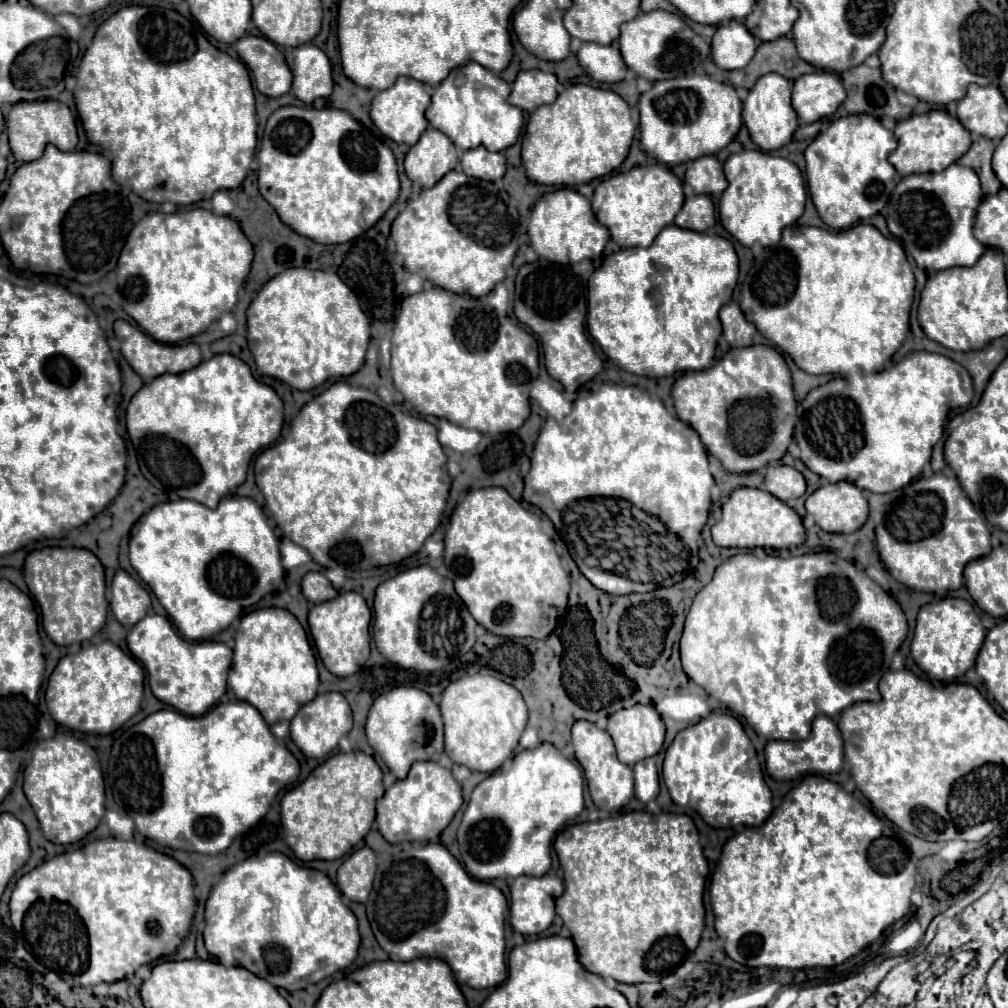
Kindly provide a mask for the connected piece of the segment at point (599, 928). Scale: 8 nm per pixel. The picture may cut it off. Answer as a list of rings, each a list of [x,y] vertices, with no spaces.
[[[637,810],[637,812],[627,812],[627,814],[607,818],[607,820],[573,824],[573,826],[567,826],[563,832],[559,832],[559,836],[554,840],[553,849],[559,856],[559,862],[563,868],[563,880],[565,880],[565,892],[563,892],[563,896],[557,898],[557,914],[563,918],[565,926],[571,930],[571,938],[577,946],[579,962],[589,972],[593,972],[601,978],[615,978],[617,982],[625,982],[625,984],[659,982],[663,976],[675,972],[677,966],[693,954],[693,950],[699,944],[703,926],[705,926],[703,888],[705,888],[705,878],[709,874],[709,864],[707,864],[707,860],[703,856],[703,848],[699,844],[699,832],[687,814],[667,814],[667,812],[651,814],[645,810]]]

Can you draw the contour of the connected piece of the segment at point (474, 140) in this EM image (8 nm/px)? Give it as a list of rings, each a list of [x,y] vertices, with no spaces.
[[[469,62],[461,68],[455,68],[433,92],[431,104],[425,112],[429,124],[441,132],[445,132],[457,150],[471,150],[477,146],[485,146],[491,152],[501,152],[513,146],[523,128],[523,112],[517,106],[507,104],[511,88],[505,80],[495,76],[491,70],[479,66],[477,62]]]

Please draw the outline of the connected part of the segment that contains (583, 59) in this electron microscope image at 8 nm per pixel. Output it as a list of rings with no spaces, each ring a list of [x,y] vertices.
[[[583,42],[583,46],[577,52],[579,64],[585,68],[585,72],[595,82],[621,82],[627,74],[627,66],[621,58],[621,52],[615,44],[601,46],[595,42]]]

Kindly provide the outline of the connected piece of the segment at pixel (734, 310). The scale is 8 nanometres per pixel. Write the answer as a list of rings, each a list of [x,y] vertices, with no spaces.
[[[729,302],[719,310],[723,324],[723,338],[731,348],[747,348],[753,344],[753,334],[757,328],[743,316],[737,302]]]

